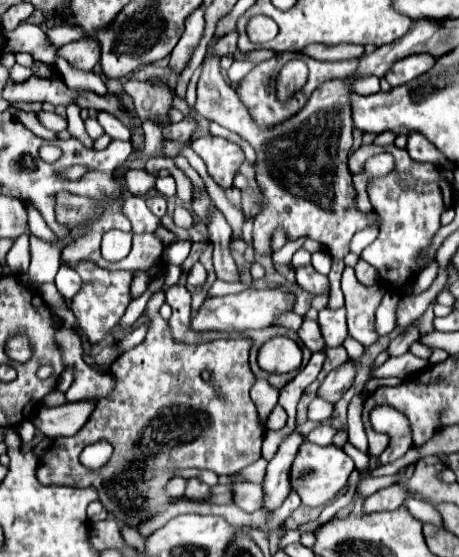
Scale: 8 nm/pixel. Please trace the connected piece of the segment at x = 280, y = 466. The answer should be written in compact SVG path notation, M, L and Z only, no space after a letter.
M298 433L288 435L282 441L282 445L278 447L278 453L274 455L274 459L268 463L266 477L262 483L262 487L264 487L264 509L262 511L268 515L272 511L276 511L290 493L288 471L290 471L290 465L294 461L294 455L296 455L300 443L304 443L304 439Z

